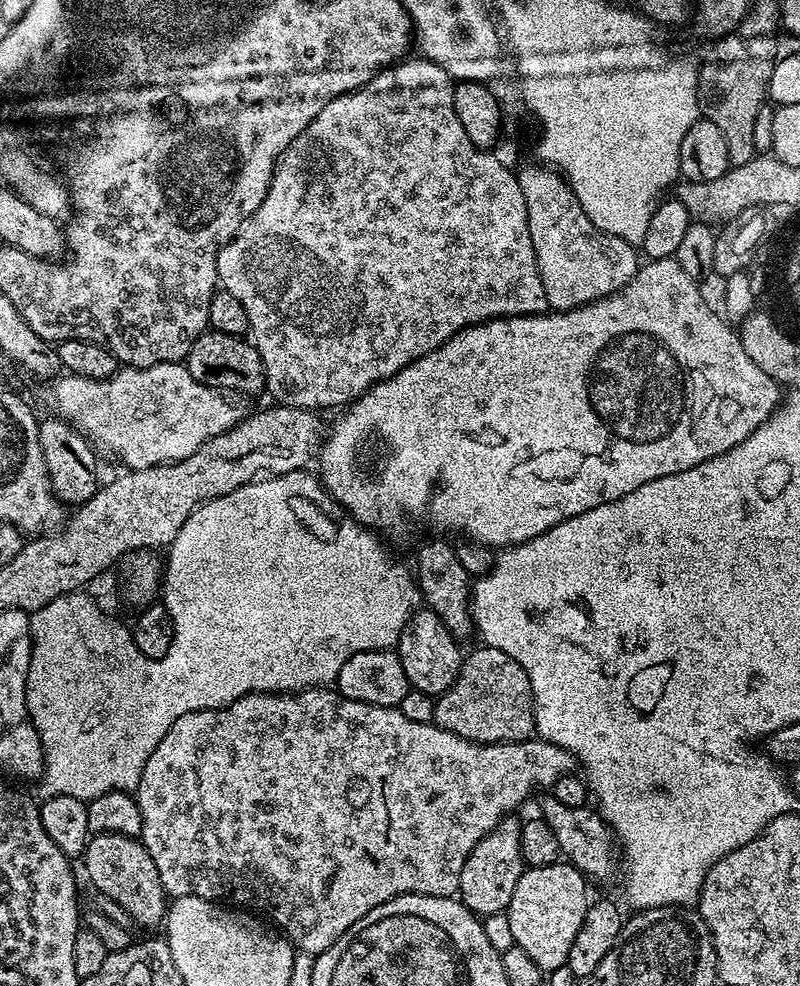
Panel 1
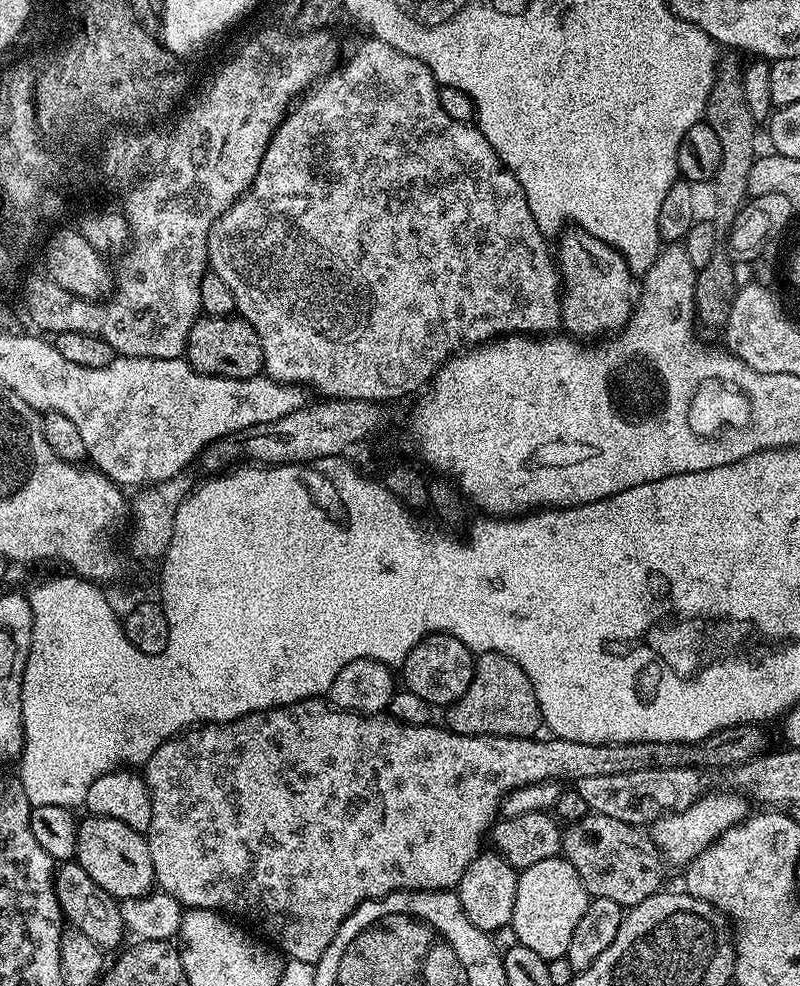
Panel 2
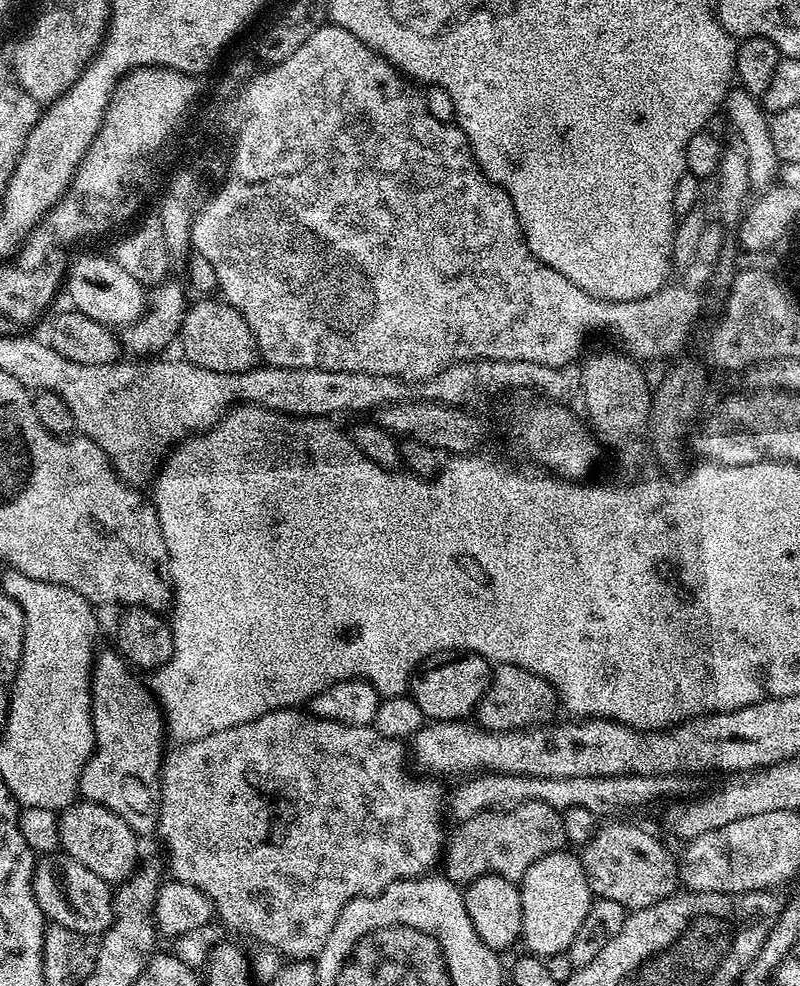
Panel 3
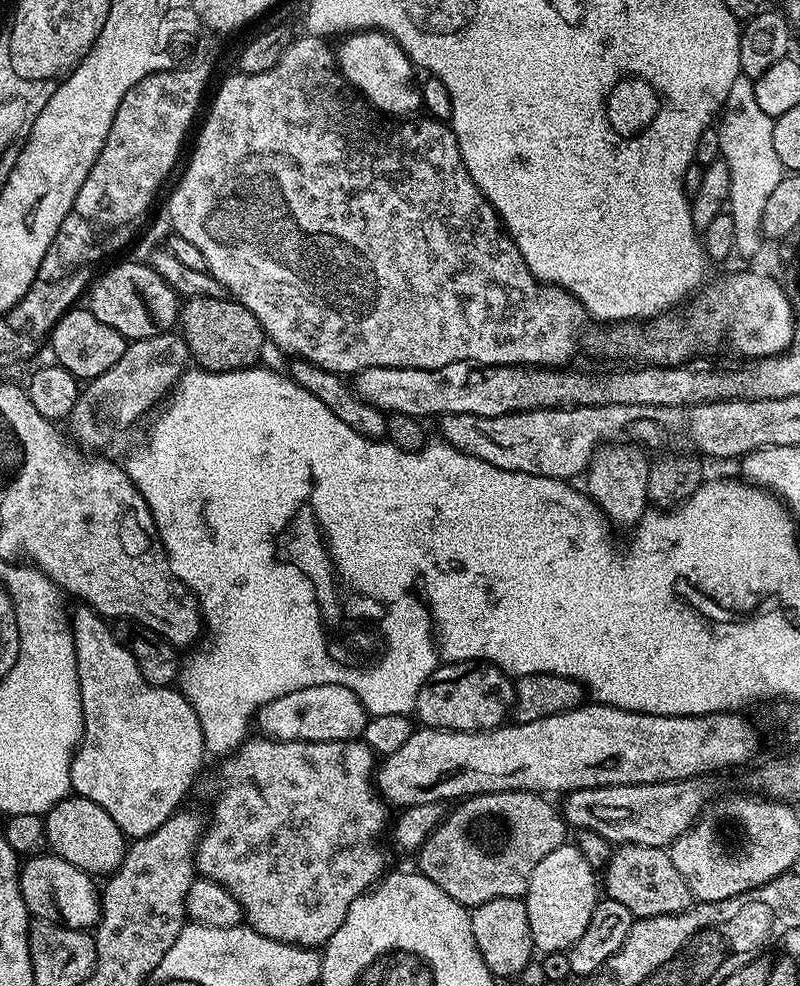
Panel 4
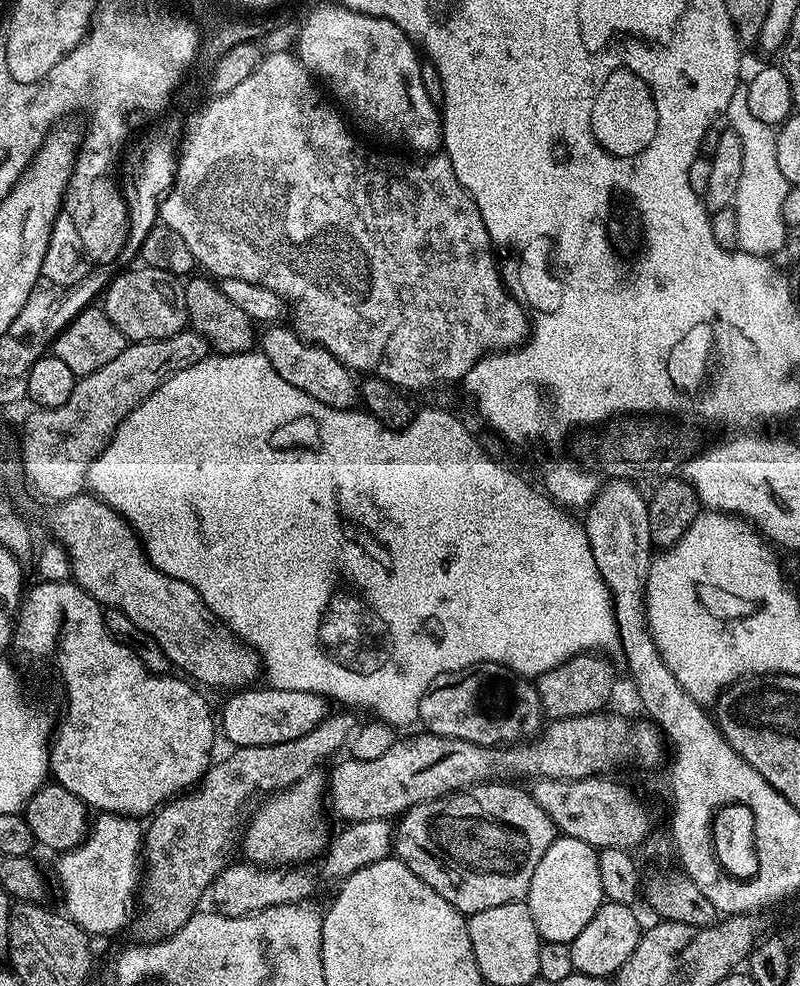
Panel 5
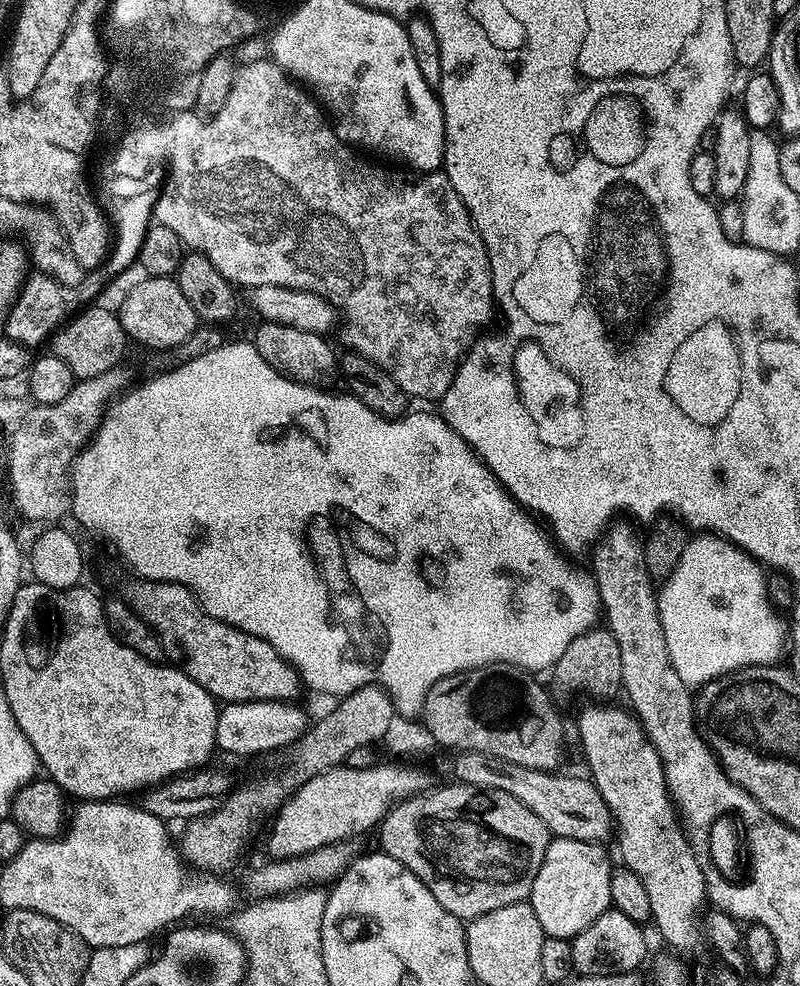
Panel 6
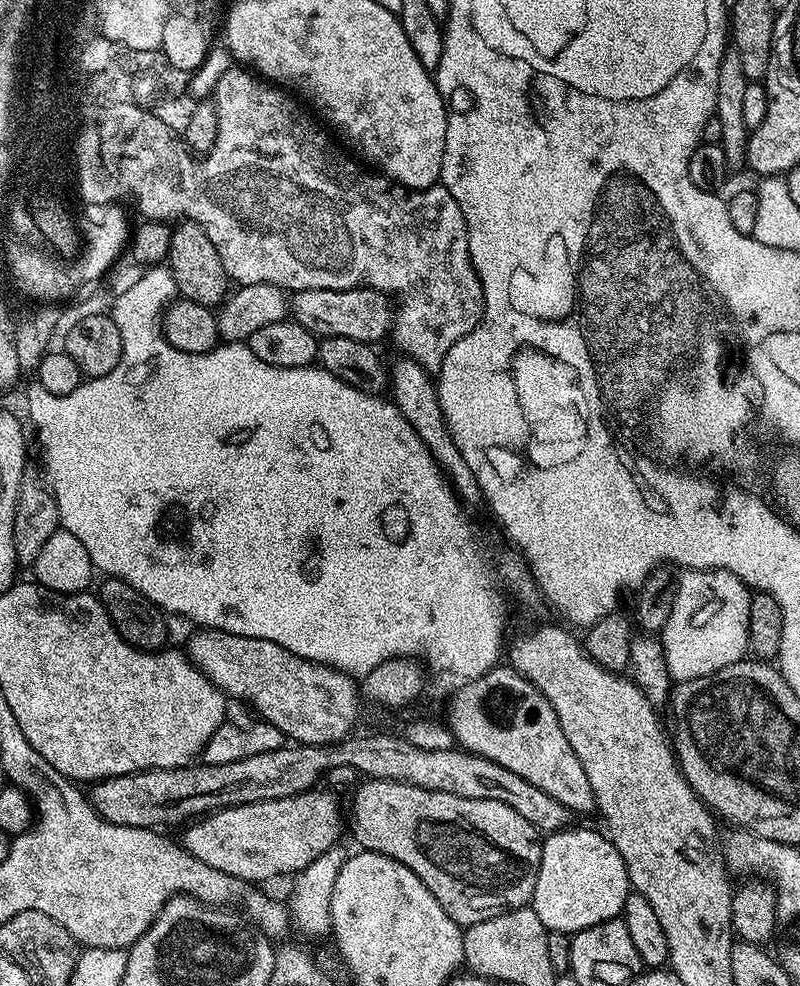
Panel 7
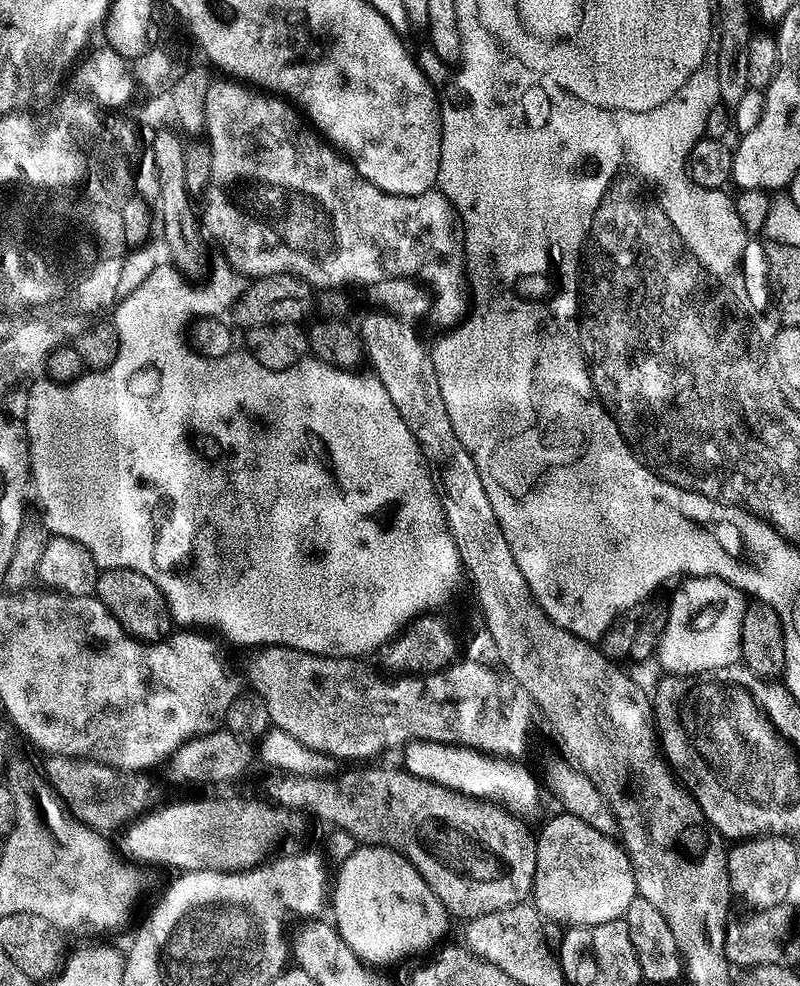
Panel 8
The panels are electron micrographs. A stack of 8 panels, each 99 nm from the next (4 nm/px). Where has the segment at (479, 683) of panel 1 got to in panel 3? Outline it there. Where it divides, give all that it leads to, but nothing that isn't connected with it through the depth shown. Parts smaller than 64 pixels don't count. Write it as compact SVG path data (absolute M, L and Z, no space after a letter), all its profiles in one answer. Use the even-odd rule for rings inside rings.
M496 664L490 686L476 707L474 720L485 732L522 732L551 725L557 719L556 712L556 691L546 678L513 664Z

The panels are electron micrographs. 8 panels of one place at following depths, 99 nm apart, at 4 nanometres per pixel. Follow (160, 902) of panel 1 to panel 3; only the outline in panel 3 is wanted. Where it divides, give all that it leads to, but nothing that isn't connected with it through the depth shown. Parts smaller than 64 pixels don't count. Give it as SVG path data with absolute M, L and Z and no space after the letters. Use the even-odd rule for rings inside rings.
M80 798L63 809L59 818L60 848L67 856L82 862L86 870L94 870L94 874L98 874L98 878L102 878L110 886L119 886L131 878L141 859L141 841L135 830L126 826L122 818L118 818L118 814L114 814L106 806Z

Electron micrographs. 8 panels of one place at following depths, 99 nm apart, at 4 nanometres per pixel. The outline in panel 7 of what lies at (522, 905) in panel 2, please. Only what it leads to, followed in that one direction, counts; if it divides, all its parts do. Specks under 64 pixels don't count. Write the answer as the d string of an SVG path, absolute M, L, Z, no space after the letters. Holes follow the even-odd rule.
M569 826L563 832L545 835L538 882L530 907L549 932L575 934L623 913L630 885L622 854L603 831Z

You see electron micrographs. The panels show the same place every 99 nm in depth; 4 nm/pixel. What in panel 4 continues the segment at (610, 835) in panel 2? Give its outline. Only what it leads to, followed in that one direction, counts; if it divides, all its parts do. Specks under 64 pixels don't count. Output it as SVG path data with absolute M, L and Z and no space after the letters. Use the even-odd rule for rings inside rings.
M622 844L613 851L607 868L602 872L602 888L606 891L607 899L614 902L622 902L626 910L634 918L646 916L665 916L666 914L678 914L692 907L694 897L686 878L678 874L678 869L674 867L671 851L655 848L654 846L638 846L637 844Z

